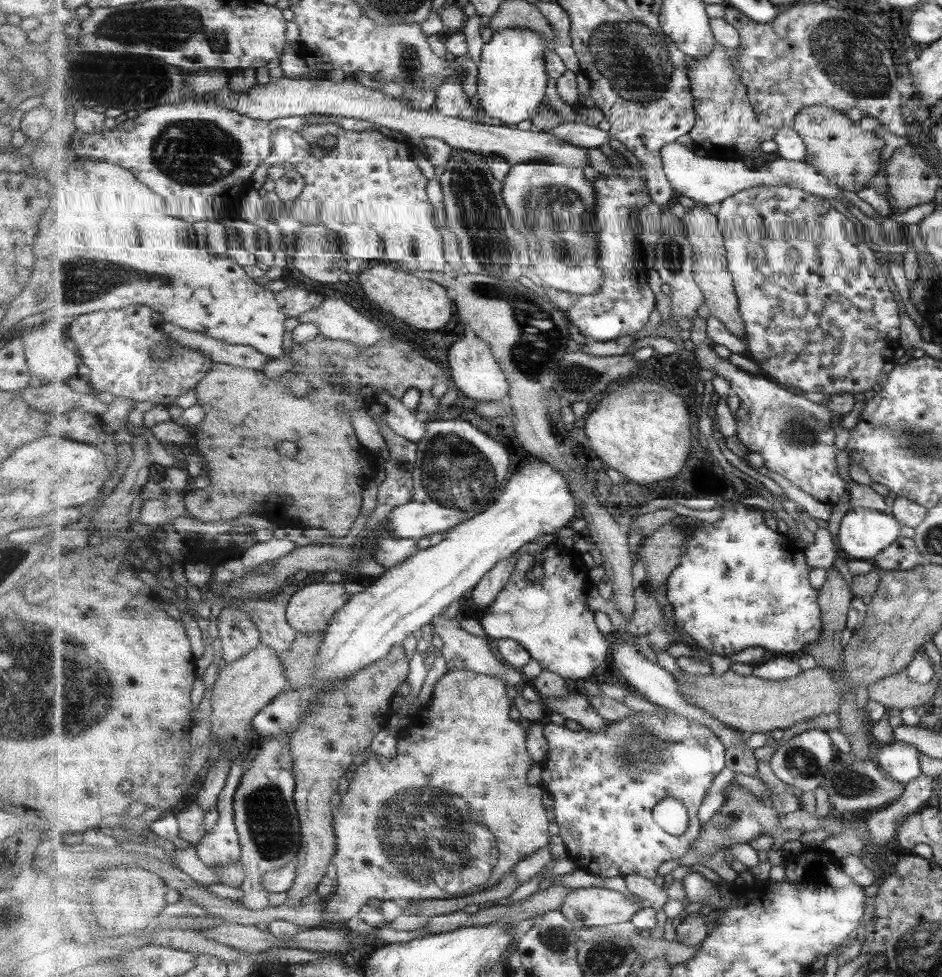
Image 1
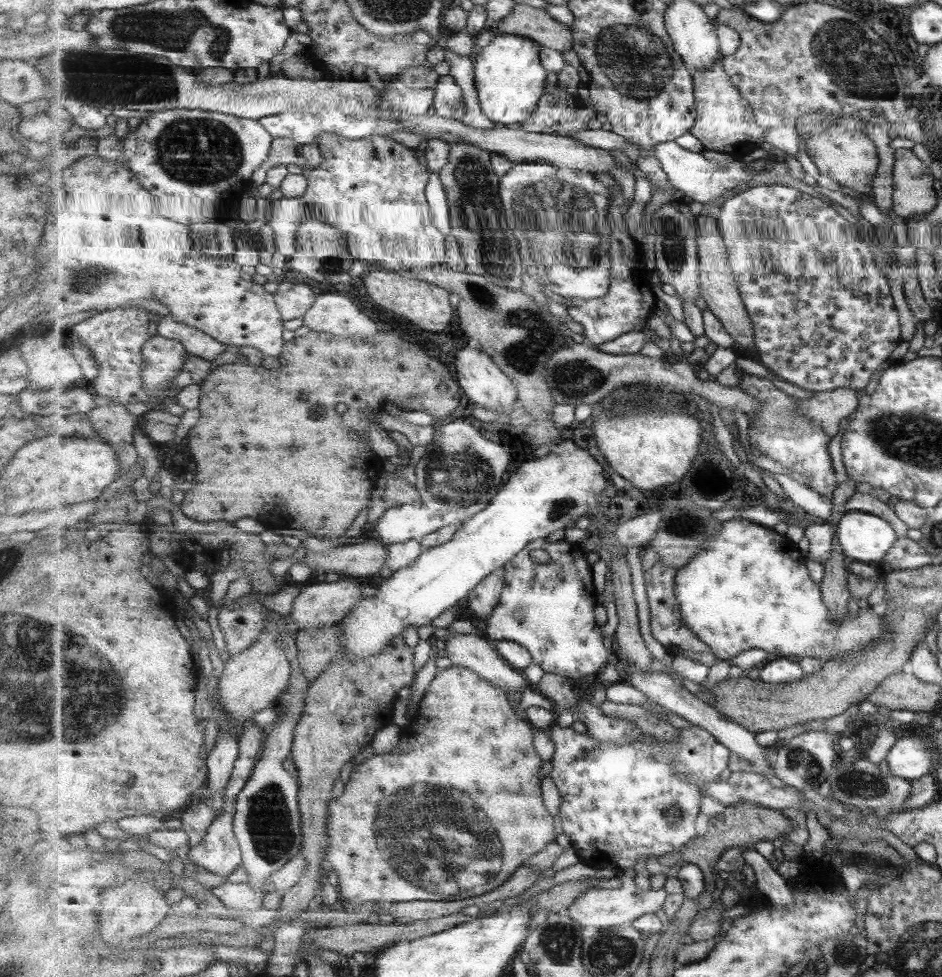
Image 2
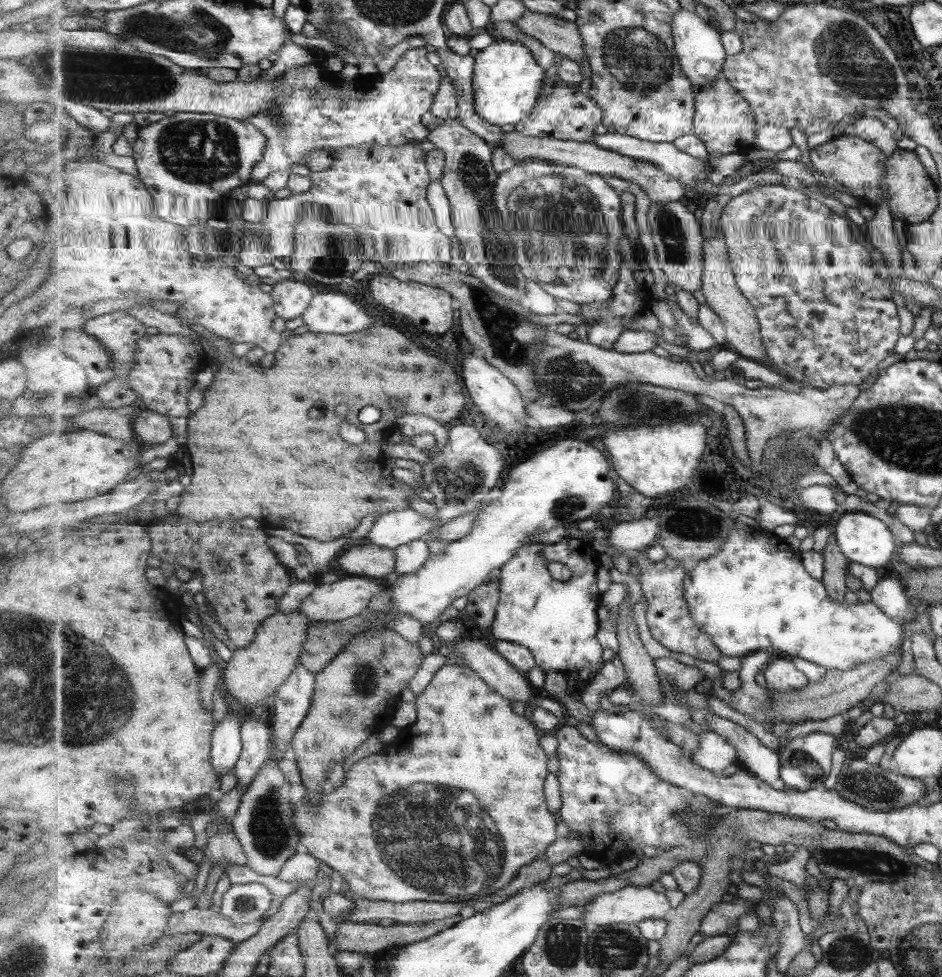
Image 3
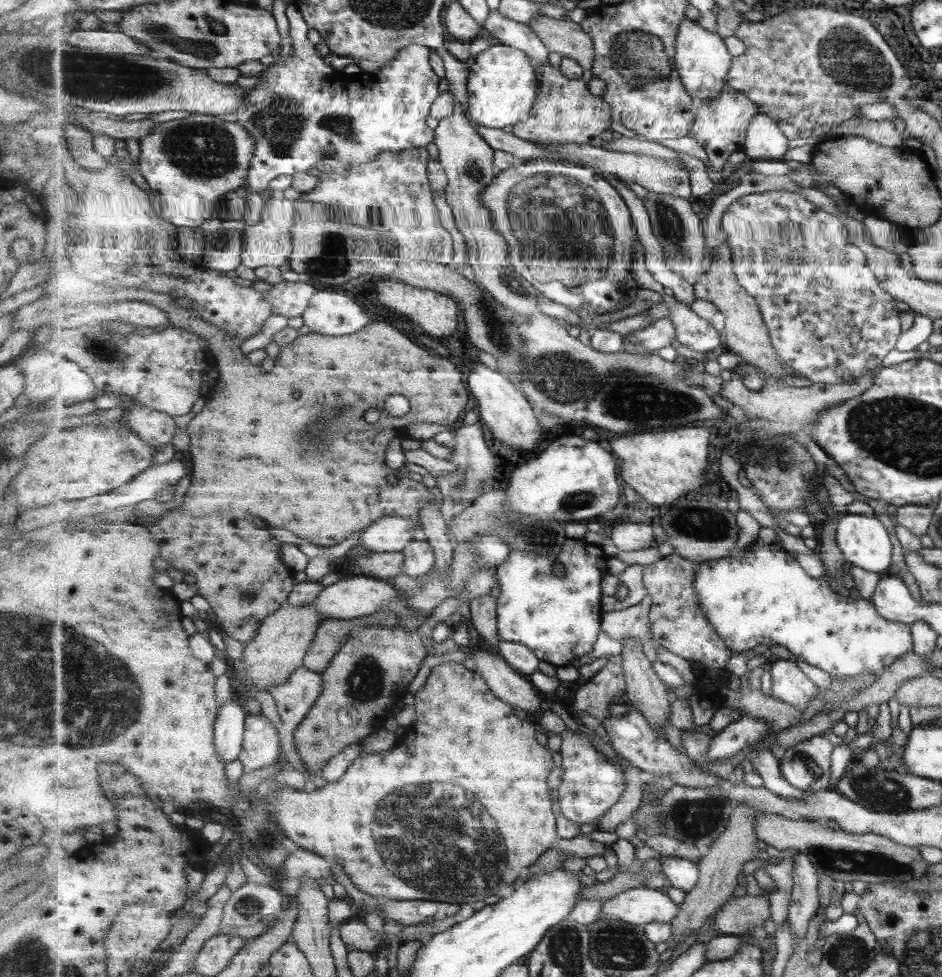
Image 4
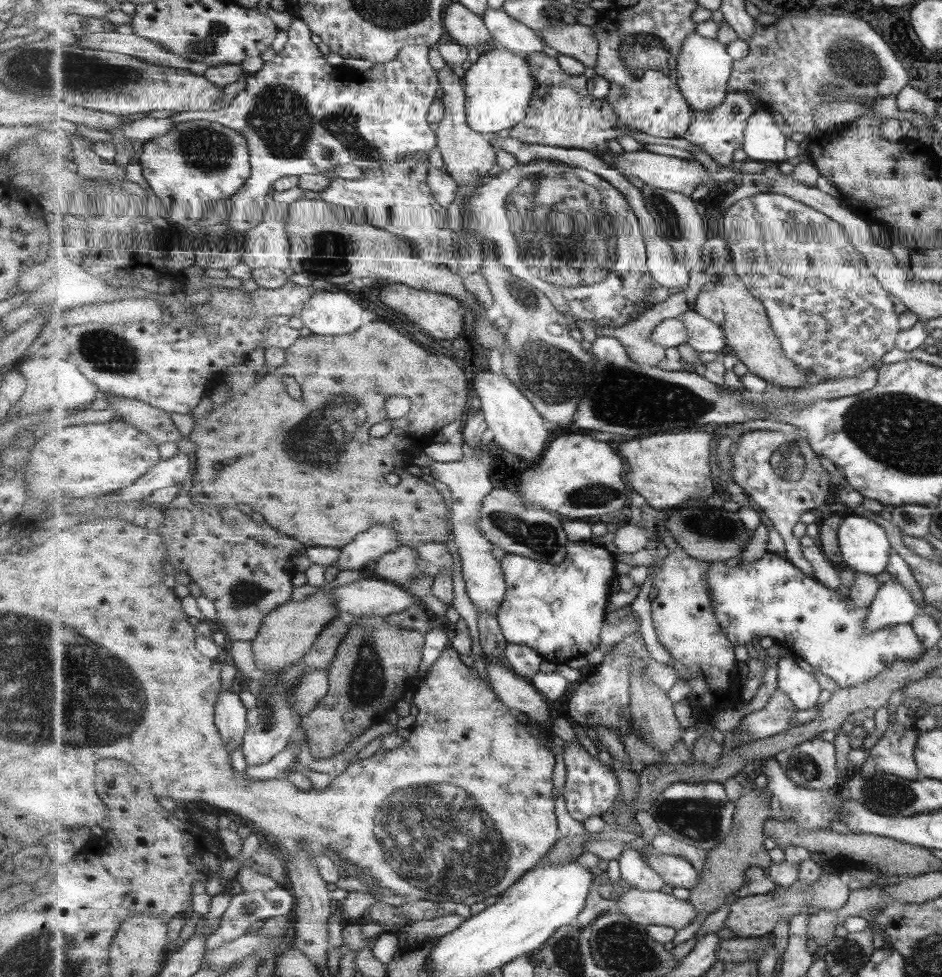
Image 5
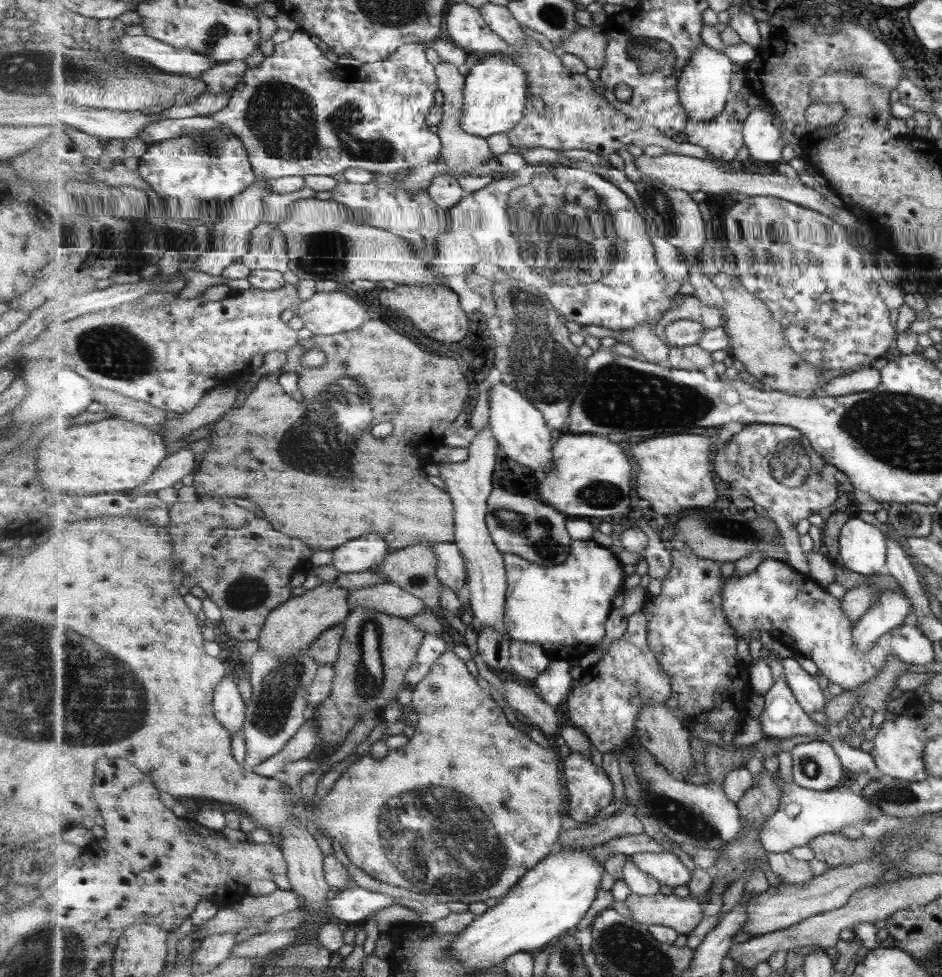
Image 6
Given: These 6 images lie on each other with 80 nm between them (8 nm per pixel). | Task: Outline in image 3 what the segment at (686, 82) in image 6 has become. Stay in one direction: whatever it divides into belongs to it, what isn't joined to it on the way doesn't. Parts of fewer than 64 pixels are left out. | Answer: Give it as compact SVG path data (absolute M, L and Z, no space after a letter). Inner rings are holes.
M680 8L672 20L672 33L676 42L676 51L680 56L681 68L692 80L695 88L700 90L702 86L712 85L717 75L725 68L726 53L722 32L713 22L705 21L697 10L690 12Z

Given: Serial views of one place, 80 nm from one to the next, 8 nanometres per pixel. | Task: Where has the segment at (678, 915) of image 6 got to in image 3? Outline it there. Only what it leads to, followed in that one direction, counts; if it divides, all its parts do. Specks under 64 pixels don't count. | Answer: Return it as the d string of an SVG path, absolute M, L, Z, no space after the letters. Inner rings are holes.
M631 885L617 892L598 894L590 903L587 903L585 905L585 910L587 910L585 924L593 922L597 926L619 923L638 925L643 920L647 920L647 918L667 918L671 909L673 908L665 893L656 892L649 886Z

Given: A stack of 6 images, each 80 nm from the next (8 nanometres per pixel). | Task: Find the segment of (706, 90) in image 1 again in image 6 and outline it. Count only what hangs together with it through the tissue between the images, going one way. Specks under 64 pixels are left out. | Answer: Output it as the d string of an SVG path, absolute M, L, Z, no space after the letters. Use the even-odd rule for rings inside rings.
M732 95L723 112L712 121L698 122L685 130L687 140L706 148L718 160L736 163L737 152L743 148L745 121L753 110L749 104Z

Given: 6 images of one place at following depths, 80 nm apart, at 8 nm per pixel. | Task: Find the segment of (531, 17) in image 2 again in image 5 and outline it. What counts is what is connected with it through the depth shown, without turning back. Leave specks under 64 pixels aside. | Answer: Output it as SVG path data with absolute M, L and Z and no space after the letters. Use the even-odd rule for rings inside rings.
M561 23L539 31L544 44L559 54L572 56L585 67L596 69L599 64L599 41L590 26Z

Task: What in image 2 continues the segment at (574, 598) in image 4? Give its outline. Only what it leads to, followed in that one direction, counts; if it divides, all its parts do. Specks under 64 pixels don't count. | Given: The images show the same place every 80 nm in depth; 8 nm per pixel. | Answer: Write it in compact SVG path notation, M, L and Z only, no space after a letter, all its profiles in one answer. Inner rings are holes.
M537 539L530 542L512 561L505 566L505 586L500 596L500 603L492 608L486 620L486 632L496 641L510 640L529 650L534 662L546 673L555 673L577 680L599 672L605 664L615 659L612 650L607 650L601 627L595 622L595 608L600 594L595 591L591 564L587 563L579 542L568 540L553 541ZM543 549L550 555L548 563L535 563L531 552Z

